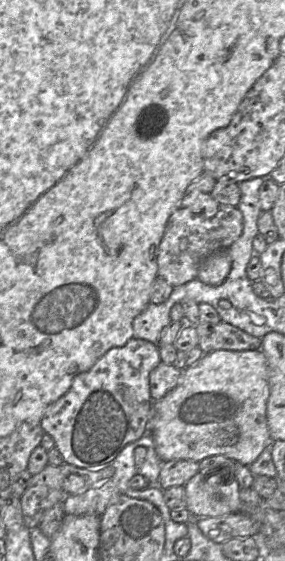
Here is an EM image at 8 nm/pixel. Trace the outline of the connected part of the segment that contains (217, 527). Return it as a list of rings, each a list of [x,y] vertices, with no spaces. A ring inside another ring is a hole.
[[[241,512],[200,518],[197,519],[197,525],[207,538],[219,544],[237,537],[254,537],[261,530],[258,521]]]

